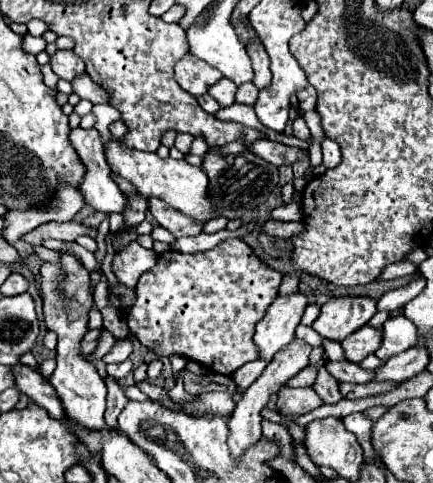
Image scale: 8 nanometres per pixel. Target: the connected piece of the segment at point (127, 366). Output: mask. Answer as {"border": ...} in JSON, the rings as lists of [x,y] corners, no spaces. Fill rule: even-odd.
{"border":[[[129,359],[123,363],[117,363],[117,365],[107,365],[107,375],[115,377],[115,379],[123,379],[129,371],[133,371],[133,365]]]}

